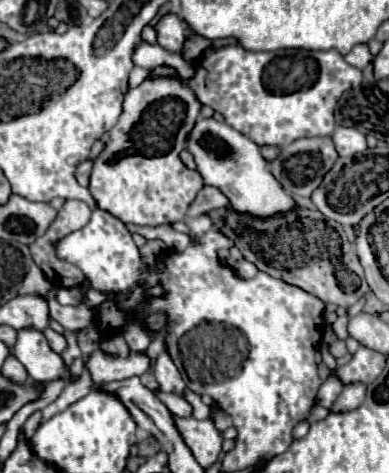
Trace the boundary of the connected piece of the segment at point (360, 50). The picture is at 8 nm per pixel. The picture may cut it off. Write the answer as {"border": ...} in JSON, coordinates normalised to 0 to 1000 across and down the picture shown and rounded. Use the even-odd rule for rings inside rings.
{"border":[[[925,91],[925,95],[915,95],[884,125],[889,125],[900,137],[910,137],[910,142],[936,146],[936,142],[956,129],[956,112],[951,112],[951,104],[946,104],[941,91]]]}

